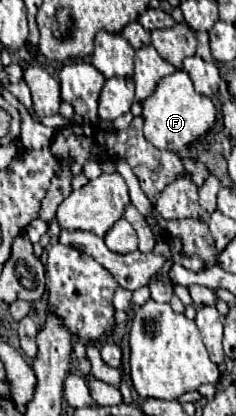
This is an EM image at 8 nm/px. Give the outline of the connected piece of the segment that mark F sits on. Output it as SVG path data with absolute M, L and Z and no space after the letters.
M178 69L176 73L160 79L154 93L142 101L142 117L144 117L144 137L158 149L182 151L188 143L204 137L208 129L216 121L214 103L196 93L188 73Z

